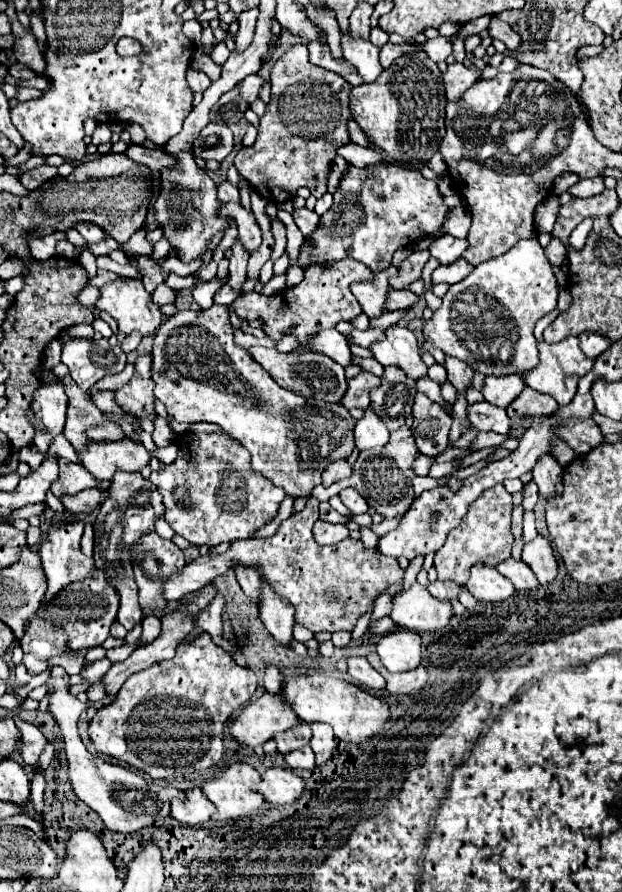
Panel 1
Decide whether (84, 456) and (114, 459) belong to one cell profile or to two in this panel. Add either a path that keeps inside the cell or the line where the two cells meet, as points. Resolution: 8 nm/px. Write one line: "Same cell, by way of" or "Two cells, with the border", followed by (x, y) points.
Same cell, by way of (108, 460)

